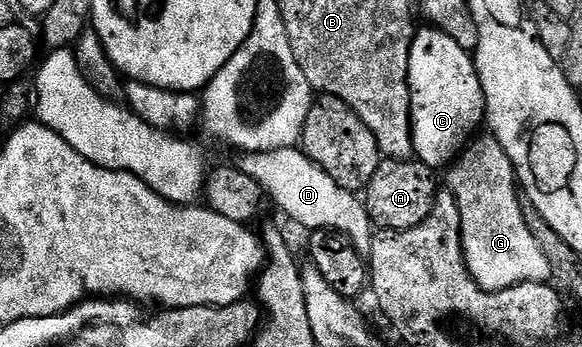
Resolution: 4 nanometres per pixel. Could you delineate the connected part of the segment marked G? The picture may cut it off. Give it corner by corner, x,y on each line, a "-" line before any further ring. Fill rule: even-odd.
493,136
478,138
471,139
448,168
448,191
460,206
462,249
468,270
486,292
503,292
524,282
545,284
551,279
548,258
544,258
544,250
524,222
524,200
512,162

